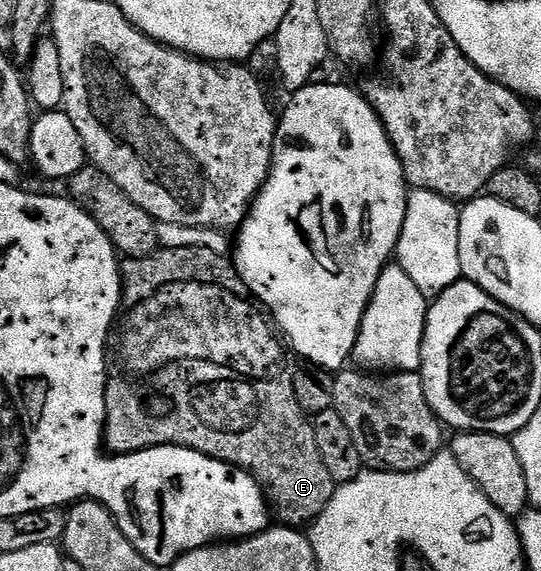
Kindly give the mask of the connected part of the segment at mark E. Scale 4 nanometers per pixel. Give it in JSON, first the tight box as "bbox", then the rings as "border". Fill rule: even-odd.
{"bbox":[104,247,336,526],"border":[[[159,247],[157,252],[135,260],[126,258],[121,261],[122,269],[122,306],[112,325],[110,339],[106,345],[106,426],[104,444],[111,453],[125,454],[143,452],[146,448],[191,448],[214,460],[223,460],[234,468],[243,468],[262,486],[267,501],[283,525],[306,526],[317,518],[328,506],[336,487],[332,474],[320,458],[316,447],[316,434],[311,417],[296,402],[294,389],[295,369],[290,368],[286,357],[287,349],[261,304],[254,299],[242,275],[234,269],[233,263],[210,248],[166,248]]]}

